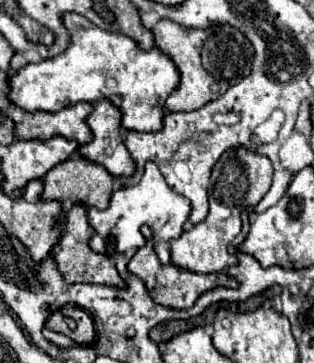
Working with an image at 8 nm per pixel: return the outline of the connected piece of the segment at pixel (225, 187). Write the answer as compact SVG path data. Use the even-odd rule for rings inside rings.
M244 148L226 150L214 166L212 180L210 180L210 214L206 220L196 224L192 230L182 232L180 238L172 240L172 264L182 270L198 272L198 274L212 274L224 272L228 268L230 254L226 246L232 242L234 236L240 234L240 214L244 206L256 206L264 194L270 190L272 184L272 162L264 156L248 152Z

